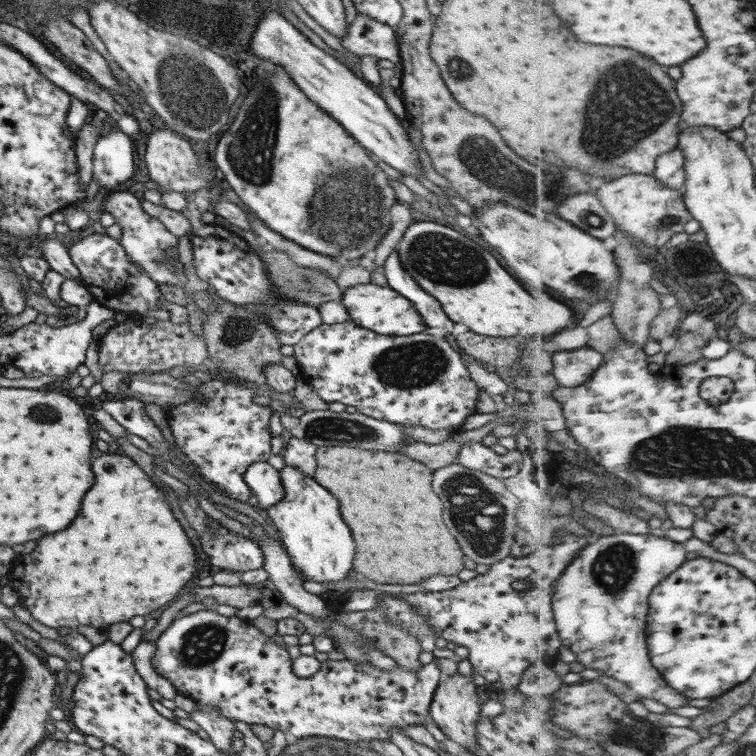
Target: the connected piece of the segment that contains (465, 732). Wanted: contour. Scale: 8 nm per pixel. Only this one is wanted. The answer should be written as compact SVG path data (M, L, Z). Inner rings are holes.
M466 658L458 663L458 674L443 677L436 687L429 714L438 728L444 732L447 738L458 742L467 752L474 752L478 746L476 735L476 722L480 716L481 706L478 687L474 684L472 676L473 666Z

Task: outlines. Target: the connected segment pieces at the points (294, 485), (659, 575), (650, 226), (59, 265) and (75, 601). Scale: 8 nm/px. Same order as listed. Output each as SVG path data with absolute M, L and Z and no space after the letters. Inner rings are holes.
M284 466L280 472L285 490L284 498L266 510L265 515L276 525L282 545L292 556L293 568L300 570L306 581L324 584L345 580L353 570L352 560L356 554L356 546L350 528L340 518L336 498L330 496L326 488L320 488L315 476L306 476L298 468Z
M620 532L618 536L598 538L586 546L556 586L556 620L564 637L567 656L576 658L586 668L594 668L628 684L639 695L655 698L672 708L691 706L690 697L678 692L653 664L648 646L648 616L654 588L680 570L687 560L688 550L683 543L651 534Z
M654 174L626 175L607 180L597 192L604 207L616 218L617 229L632 233L650 250L664 246L674 235L686 232L688 222L695 218L688 208L685 190L672 189Z
M60 237L41 239L38 249L42 251L42 257L48 262L49 268L62 274L65 280L72 280L76 283L81 280L80 271L70 258L68 248L62 244Z
M110 454L110 456L102 456L92 464L92 472L96 476L94 486L86 492L84 500L82 500L82 508L76 516L76 520L68 526L68 530L64 532L56 532L50 536L44 536L36 550L25 555L17 555L11 564L11 570L8 574L8 584L20 595L21 604L31 612L33 618L50 628L72 628L79 626L93 626L94 628L103 629L109 627L115 622L129 622L134 616L146 616L152 610L156 610L164 606L166 602L178 598L180 594L185 592L194 577L196 556L194 548L188 542L188 536L184 534L182 526L178 524L178 520L172 516L170 508L166 506L166 502L162 500L164 492L137 464L126 454Z

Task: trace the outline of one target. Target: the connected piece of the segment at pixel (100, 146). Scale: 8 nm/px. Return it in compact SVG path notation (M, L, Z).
M118 127L100 136L92 157L92 175L100 189L110 193L134 176L133 148L133 140Z

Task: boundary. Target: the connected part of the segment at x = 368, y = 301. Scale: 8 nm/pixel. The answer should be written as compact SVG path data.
M358 284L343 290L340 300L349 314L350 320L354 321L362 328L368 328L382 335L390 336L410 336L411 334L423 333L426 330L424 322L412 308L404 296L394 292L393 288L380 286L378 284Z

